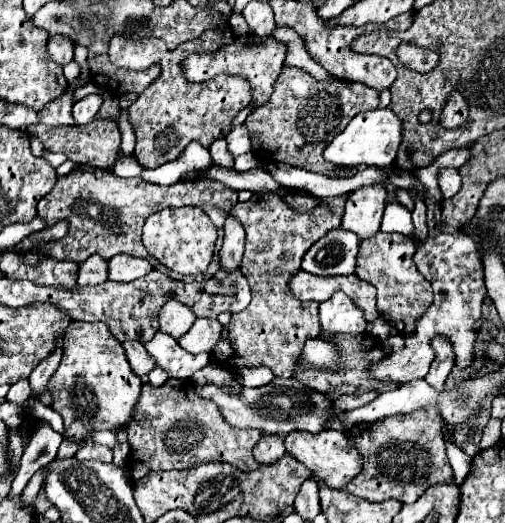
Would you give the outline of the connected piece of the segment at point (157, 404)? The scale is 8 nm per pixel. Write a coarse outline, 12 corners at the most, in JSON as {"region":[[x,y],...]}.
{"region":[[190,381],[142,385],[128,465],[258,463],[260,429],[234,429]]}

